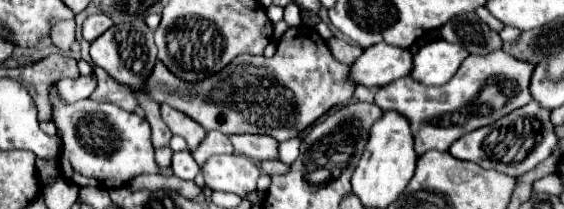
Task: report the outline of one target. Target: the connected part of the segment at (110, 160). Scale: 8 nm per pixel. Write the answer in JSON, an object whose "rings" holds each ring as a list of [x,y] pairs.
{"rings":[[[50,87],[50,101],[54,107],[54,123],[64,137],[60,169],[64,171],[64,177],[68,177],[74,185],[86,187],[92,183],[100,189],[112,189],[124,187],[128,181],[142,173],[173,175],[171,167],[161,169],[154,163],[150,125],[144,117],[122,111],[112,103],[96,103],[90,99],[66,105],[54,95],[54,87]]]}

